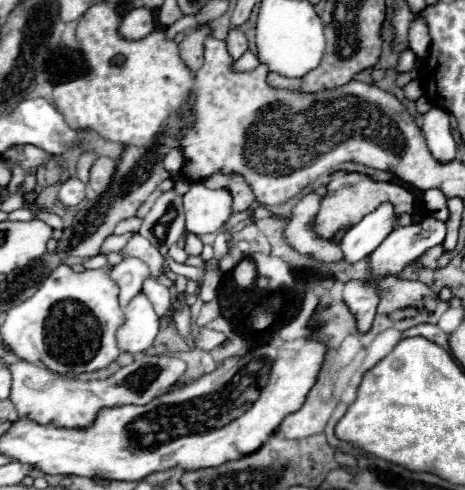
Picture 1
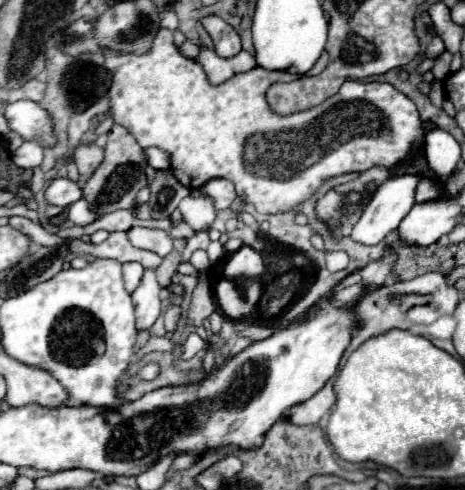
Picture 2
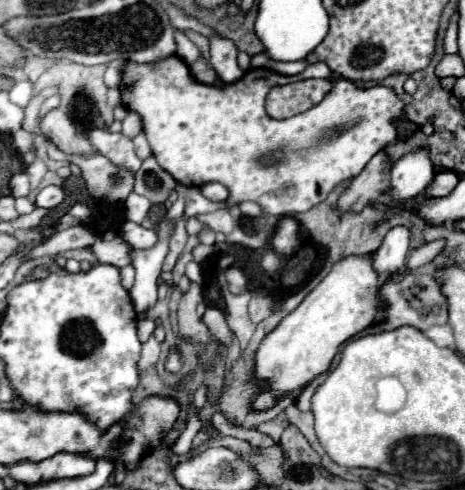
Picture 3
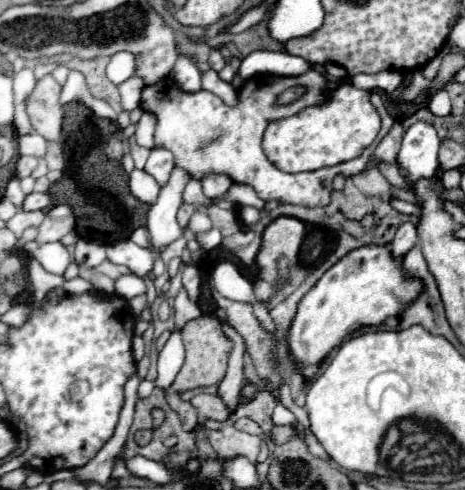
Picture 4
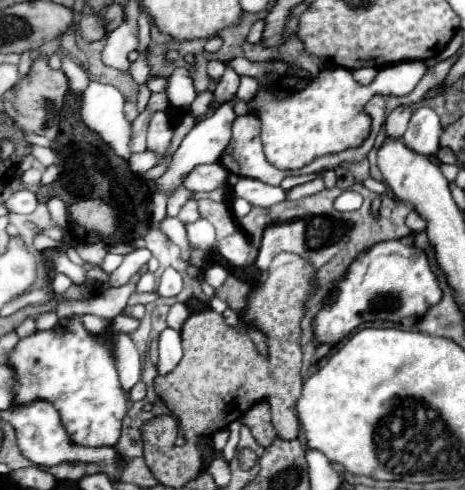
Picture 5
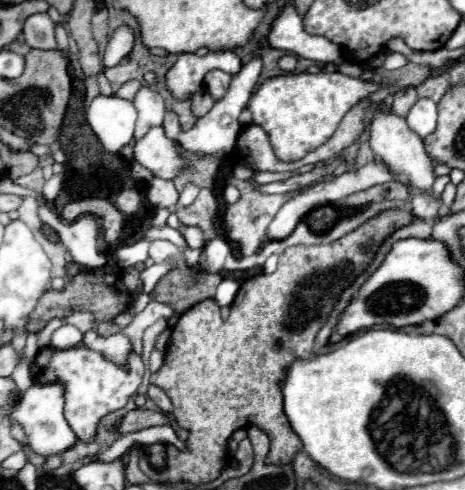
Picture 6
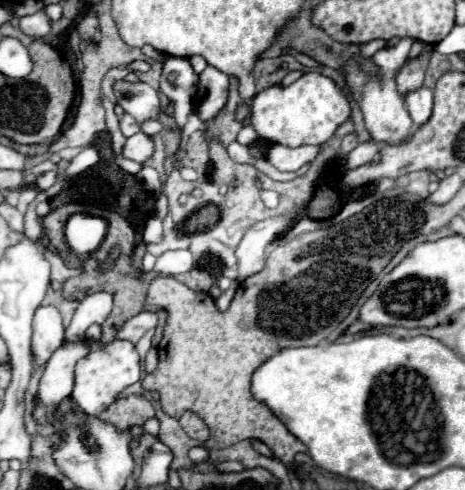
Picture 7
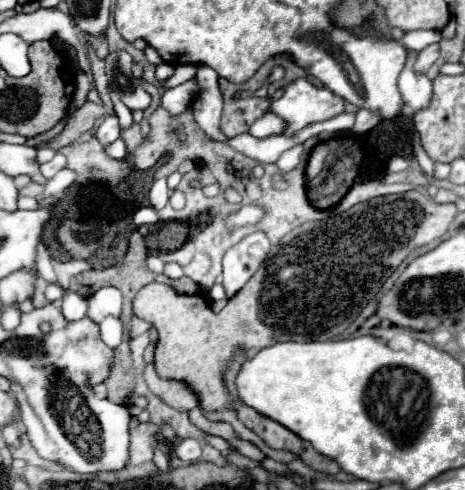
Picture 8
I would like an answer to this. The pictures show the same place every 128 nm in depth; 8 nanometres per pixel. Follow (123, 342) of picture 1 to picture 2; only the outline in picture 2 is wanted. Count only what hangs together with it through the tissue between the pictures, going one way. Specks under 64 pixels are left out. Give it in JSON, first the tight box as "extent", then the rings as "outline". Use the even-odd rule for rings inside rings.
{"extent":[132,270,162,330],"outline":[[[146,270],[144,278],[140,282],[140,286],[134,290],[132,294],[132,304],[136,310],[136,330],[150,330],[156,322],[156,318],[160,316],[162,304],[158,298],[160,286],[156,282],[156,274],[154,270]]]}

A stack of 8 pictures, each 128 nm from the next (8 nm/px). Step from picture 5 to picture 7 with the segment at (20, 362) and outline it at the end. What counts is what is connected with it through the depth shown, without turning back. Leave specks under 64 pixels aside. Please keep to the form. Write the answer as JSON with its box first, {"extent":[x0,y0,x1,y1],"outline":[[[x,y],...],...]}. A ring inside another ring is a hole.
{"extent":[72,340,140,416],"outline":[[[112,340],[100,348],[94,348],[86,358],[76,362],[76,380],[72,390],[72,400],[88,416],[100,416],[116,398],[134,382],[140,380],[140,356],[136,346],[128,340]]]}

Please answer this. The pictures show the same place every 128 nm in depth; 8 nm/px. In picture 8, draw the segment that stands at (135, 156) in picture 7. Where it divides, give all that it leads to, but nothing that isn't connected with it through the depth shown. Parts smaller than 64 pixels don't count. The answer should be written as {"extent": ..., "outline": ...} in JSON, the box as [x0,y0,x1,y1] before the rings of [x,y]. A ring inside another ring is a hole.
{"extent":[106,138,128,160],"outline":[[[120,138],[120,140],[116,140],[114,144],[106,146],[106,154],[112,156],[112,158],[116,158],[116,160],[124,160],[124,158],[128,156],[128,146],[126,146],[126,142]]]}

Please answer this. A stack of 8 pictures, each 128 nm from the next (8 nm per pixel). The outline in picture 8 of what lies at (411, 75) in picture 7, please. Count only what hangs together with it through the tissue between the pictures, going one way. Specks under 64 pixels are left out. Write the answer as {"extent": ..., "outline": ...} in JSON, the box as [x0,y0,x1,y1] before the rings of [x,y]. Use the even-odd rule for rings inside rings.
{"extent":[414,44,438,74],"outline":[[[432,44],[428,48],[424,48],[418,56],[416,56],[416,62],[414,62],[414,70],[424,74],[428,72],[428,68],[438,60],[438,44]]]}

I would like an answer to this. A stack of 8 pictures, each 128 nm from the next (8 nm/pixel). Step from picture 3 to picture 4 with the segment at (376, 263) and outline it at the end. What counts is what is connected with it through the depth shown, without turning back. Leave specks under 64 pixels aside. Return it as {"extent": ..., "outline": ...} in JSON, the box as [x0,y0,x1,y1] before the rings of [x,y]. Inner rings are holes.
{"extent":[388,222,416,260],"outline":[[[404,222],[404,224],[396,230],[392,242],[388,244],[388,250],[390,250],[390,254],[392,254],[394,260],[402,260],[402,258],[406,256],[406,252],[408,252],[414,244],[416,244],[416,226],[414,226],[412,222]]]}

